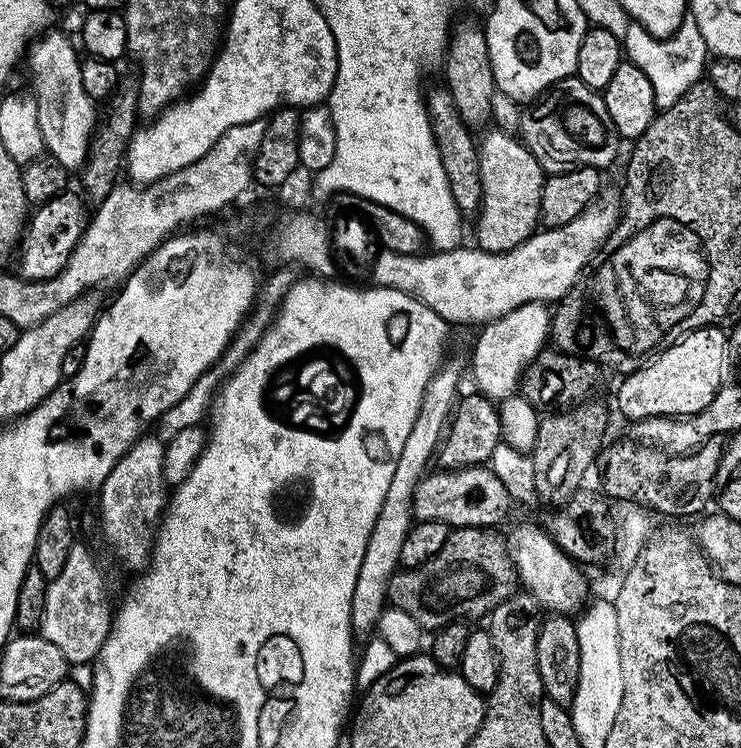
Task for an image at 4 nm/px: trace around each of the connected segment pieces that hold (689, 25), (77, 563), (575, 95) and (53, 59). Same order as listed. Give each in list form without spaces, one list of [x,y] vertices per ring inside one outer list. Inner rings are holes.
[[[685,18],[673,36],[663,38],[650,35],[641,24],[629,23],[622,38],[622,52],[627,63],[638,66],[638,70],[650,78],[650,86],[654,86],[654,102],[660,110],[674,106],[690,86],[701,83],[710,64],[706,38],[702,38],[702,30],[698,30],[698,22],[693,18]]]
[[[73,543],[62,574],[48,582],[46,612],[42,614],[39,635],[54,642],[69,665],[88,666],[99,656],[113,623],[114,608],[108,605],[108,592],[104,589],[104,576],[96,565],[96,556],[86,545]]]
[[[573,74],[553,84],[551,89],[527,105],[524,117],[520,120],[519,139],[534,154],[537,162],[544,167],[545,173],[555,174],[567,172],[570,166],[598,168],[607,170],[616,160],[616,151],[622,147],[622,141],[616,135],[614,122],[610,122],[610,114],[606,111],[606,102],[597,89],[586,86],[580,77]]]
[[[45,31],[27,53],[26,64],[28,60],[32,71],[30,92],[36,97],[38,129],[47,155],[53,156],[63,168],[80,170],[88,159],[88,148],[98,123],[98,108],[82,87],[81,57],[70,46],[67,35],[56,31]]]

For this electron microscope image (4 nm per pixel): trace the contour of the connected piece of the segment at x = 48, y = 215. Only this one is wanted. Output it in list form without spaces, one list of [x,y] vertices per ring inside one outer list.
[[[61,194],[50,198],[31,213],[18,245],[18,272],[23,279],[49,280],[63,270],[66,262],[70,262],[72,251],[78,246],[90,219],[90,212],[89,209],[84,209],[83,199],[80,201],[76,196],[67,196]]]

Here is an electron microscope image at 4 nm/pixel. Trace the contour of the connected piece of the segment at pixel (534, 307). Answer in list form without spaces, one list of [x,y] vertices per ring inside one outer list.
[[[543,303],[520,305],[504,317],[492,320],[479,329],[476,349],[472,352],[470,372],[481,393],[493,402],[503,402],[517,395],[520,377],[549,339],[550,312]]]

